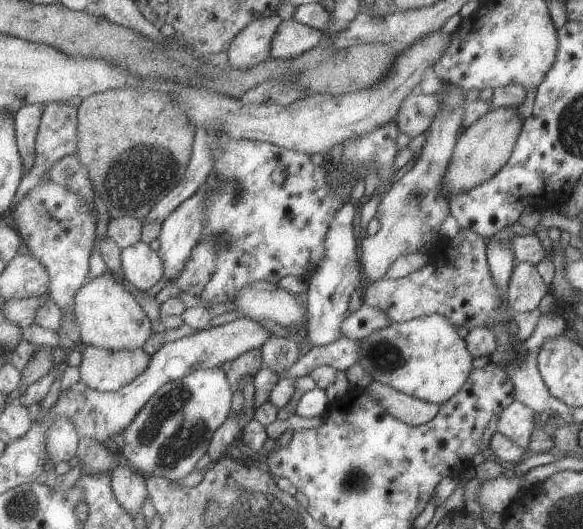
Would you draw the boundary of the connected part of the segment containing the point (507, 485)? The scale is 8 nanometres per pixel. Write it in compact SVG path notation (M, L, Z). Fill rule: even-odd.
M498 477L496 480L482 482L480 493L480 502L483 509L487 508L497 513L503 513L511 501L515 501L516 493L519 490L520 477L505 479L505 477Z

